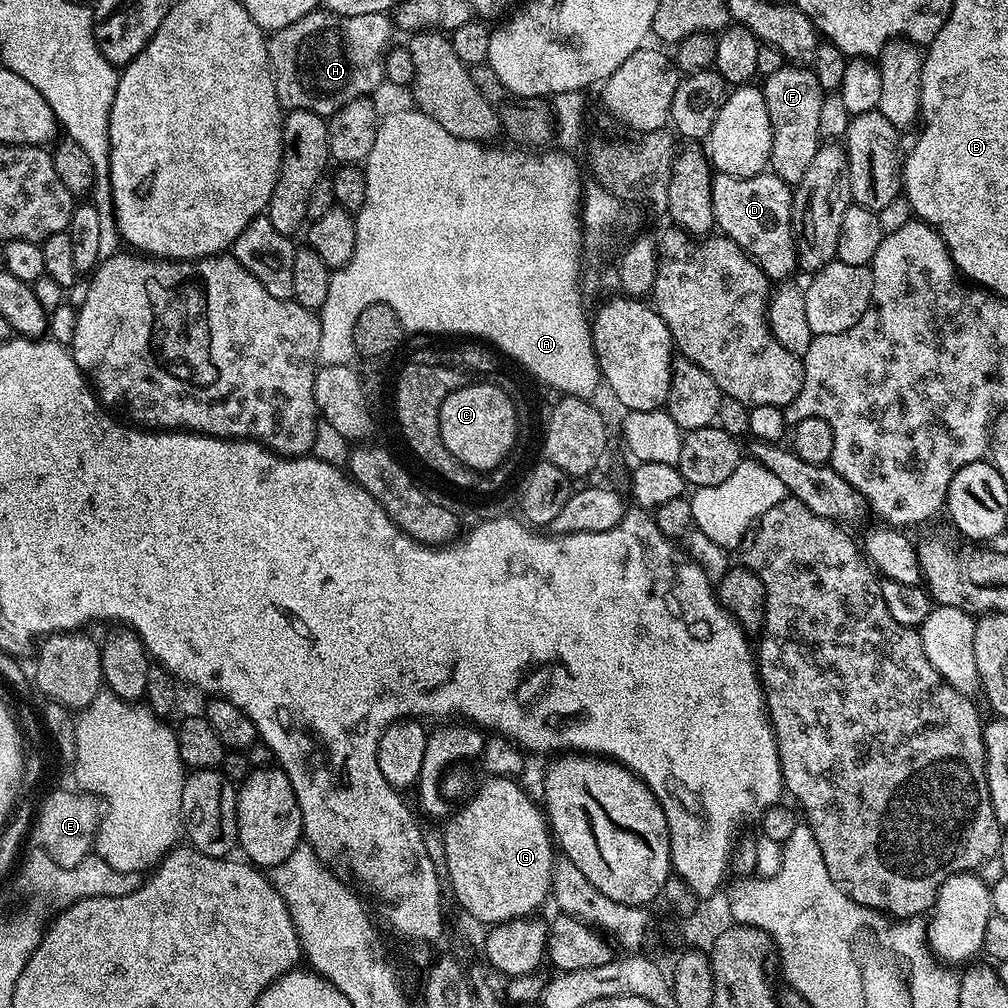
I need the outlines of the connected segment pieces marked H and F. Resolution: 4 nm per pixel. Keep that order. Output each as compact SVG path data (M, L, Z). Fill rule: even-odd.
M317 10L298 18L290 26L271 33L268 41L268 56L272 60L272 76L276 79L276 93L285 109L301 108L316 112L325 118L331 117L351 100L371 97L372 91L385 83L385 60L393 47L391 15L378 14L334 14Z
M783 66L766 77L763 83L762 91L772 131L772 153L768 159L770 171L794 186L802 174L806 174L810 161L822 143L818 114L821 113L826 93L808 66Z

